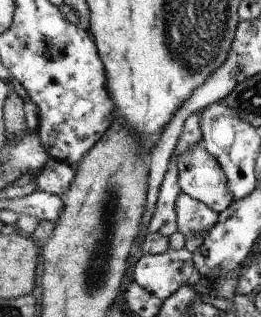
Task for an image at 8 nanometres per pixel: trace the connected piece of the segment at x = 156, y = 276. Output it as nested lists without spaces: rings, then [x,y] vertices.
[[[167,248],[165,253],[143,254],[133,269],[134,281],[163,301],[195,276],[193,255],[187,248]]]

